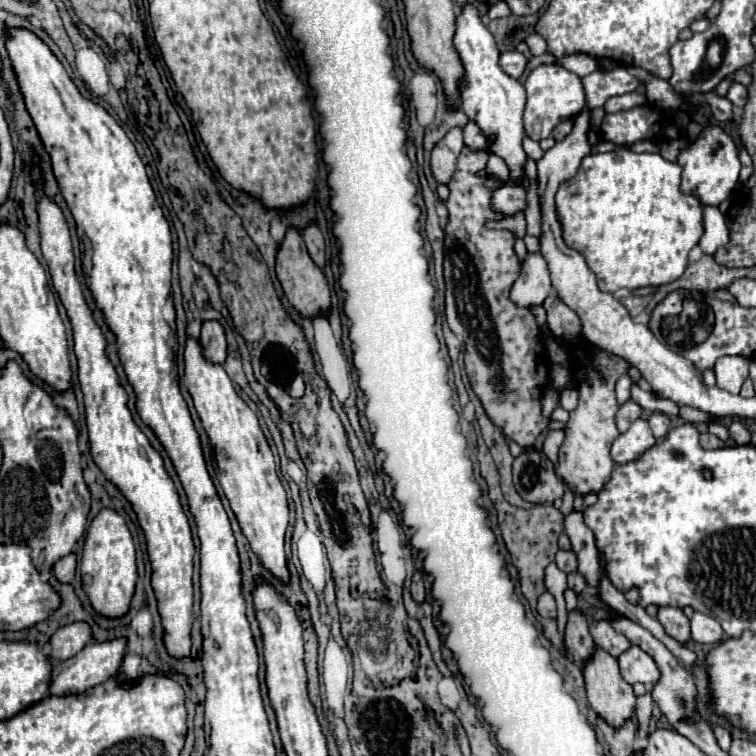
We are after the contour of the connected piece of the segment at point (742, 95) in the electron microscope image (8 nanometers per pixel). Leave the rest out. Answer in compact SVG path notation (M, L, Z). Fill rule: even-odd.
M733 82L727 92L727 98L731 100L733 106L745 106L747 104L747 88L739 82Z

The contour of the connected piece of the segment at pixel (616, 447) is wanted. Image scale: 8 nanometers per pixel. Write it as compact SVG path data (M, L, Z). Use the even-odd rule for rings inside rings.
M637 418L627 432L619 434L611 446L611 458L617 464L627 464L637 460L643 452L647 452L655 444L655 436L647 424L647 420Z

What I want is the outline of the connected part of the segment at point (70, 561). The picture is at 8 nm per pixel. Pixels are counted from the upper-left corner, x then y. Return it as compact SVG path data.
M71 552L71 554L63 556L61 560L57 560L53 566L53 572L61 582L71 582L75 576L75 554Z

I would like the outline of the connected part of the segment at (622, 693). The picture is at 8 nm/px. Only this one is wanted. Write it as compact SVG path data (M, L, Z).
M595 646L593 654L589 656L589 660L583 666L583 676L585 676L585 684L587 684L589 704L601 718L605 718L615 728L619 728L627 718L631 718L633 708L635 708L635 692L633 692L633 686L623 680L619 666L617 666L617 658L609 656L605 650Z

